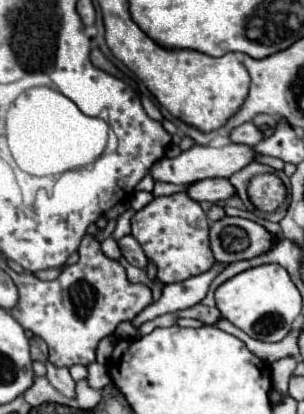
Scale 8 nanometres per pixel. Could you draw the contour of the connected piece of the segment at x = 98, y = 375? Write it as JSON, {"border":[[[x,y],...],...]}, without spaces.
{"border":[[[93,363],[93,365],[87,365],[87,371],[89,371],[89,375],[87,375],[87,383],[89,383],[89,387],[93,387],[93,389],[97,389],[97,391],[101,391],[111,379],[109,379],[109,375],[105,377],[105,373],[107,373],[107,369],[101,365],[101,363]]]}

